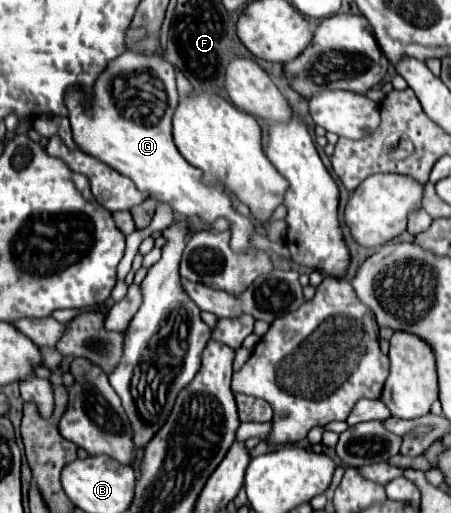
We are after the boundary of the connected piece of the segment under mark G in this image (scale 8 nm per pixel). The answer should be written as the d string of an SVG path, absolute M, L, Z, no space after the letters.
M125 50L121 56L111 60L107 64L107 68L97 76L97 80L93 84L93 96L83 92L79 86L71 86L65 94L65 104L69 110L73 140L83 152L89 152L89 156L95 156L97 160L109 164L113 170L131 178L139 190L149 192L159 202L171 204L173 210L181 216L199 218L201 222L207 222L207 224L215 222L215 218L219 218L219 216L229 218L233 224L231 248L235 252L241 252L251 246L249 236L255 232L251 226L251 220L243 218L235 212L235 208L231 206L229 194L223 188L205 186L201 182L201 172L197 168L193 168L175 148L171 120L173 120L173 112L179 104L179 96L175 90L173 66L167 60L163 60L161 54L153 56L153 54L143 54L143 52L135 52L135 50Z

